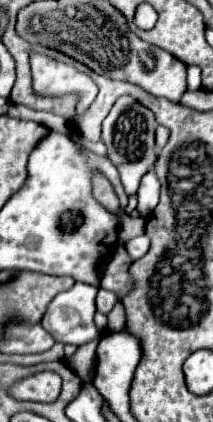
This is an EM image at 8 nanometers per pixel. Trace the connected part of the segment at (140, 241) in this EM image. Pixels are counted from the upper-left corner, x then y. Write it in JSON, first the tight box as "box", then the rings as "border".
{"box":[125,237,149,259],"border":[[[135,237],[135,239],[131,239],[131,241],[125,243],[125,249],[131,255],[131,259],[139,259],[139,257],[143,257],[147,253],[149,239],[147,237]]]}

